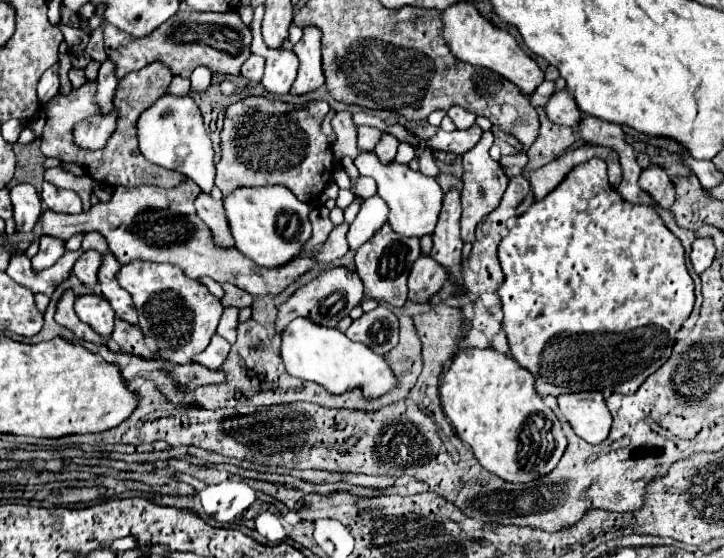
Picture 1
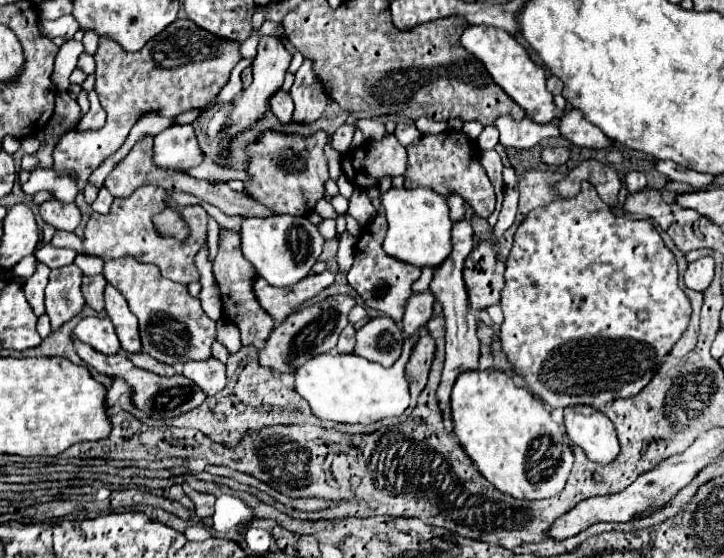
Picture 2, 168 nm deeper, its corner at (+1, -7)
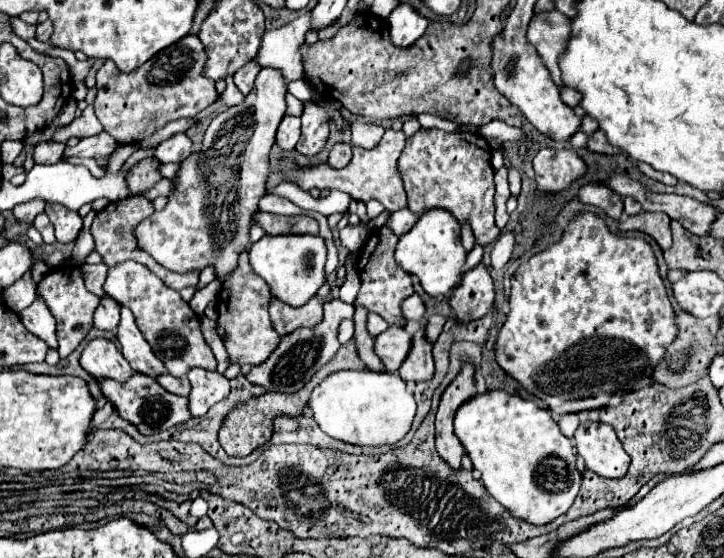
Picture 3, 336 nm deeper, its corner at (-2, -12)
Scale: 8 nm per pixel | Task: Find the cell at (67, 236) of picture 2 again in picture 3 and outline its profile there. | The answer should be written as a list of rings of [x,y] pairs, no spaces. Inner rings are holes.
[[[122,262],[108,270],[104,290],[120,306],[126,306],[136,316],[136,324],[154,354],[164,362],[168,374],[180,378],[190,372],[190,368],[216,370],[216,358],[200,332],[200,318],[192,312],[188,302],[180,294],[168,288],[158,276],[154,276],[146,266],[138,262]]]

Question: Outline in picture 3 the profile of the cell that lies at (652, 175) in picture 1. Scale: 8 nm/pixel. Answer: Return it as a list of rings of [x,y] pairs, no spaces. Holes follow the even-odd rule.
[[[640,212],[636,216],[626,218],[620,222],[620,232],[644,232],[658,242],[662,252],[666,252],[672,244],[670,234],[670,218],[662,212]]]

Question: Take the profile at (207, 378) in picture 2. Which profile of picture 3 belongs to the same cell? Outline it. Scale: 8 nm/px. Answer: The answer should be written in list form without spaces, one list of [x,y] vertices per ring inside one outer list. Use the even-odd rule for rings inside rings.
[[[192,368],[188,372],[188,380],[192,384],[192,392],[188,396],[188,408],[192,418],[204,416],[210,410],[210,406],[224,400],[230,394],[230,382],[218,372]]]

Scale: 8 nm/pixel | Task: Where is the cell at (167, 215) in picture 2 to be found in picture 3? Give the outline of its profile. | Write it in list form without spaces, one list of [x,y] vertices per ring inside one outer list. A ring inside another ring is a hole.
[[[262,68],[246,100],[214,116],[204,132],[200,150],[180,164],[166,208],[150,214],[134,228],[136,244],[158,264],[180,274],[202,272],[212,266],[218,282],[226,282],[226,276],[234,272],[238,256],[250,244],[250,226],[258,212],[258,202],[266,196],[268,158],[276,128],[286,112],[286,92],[282,72]]]

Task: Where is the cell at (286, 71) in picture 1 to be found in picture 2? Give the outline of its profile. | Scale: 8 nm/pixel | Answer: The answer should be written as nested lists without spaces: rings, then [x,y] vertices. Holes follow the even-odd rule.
[[[279,89],[275,95],[271,95],[271,109],[281,119],[281,123],[289,123],[291,113],[293,113],[293,101],[291,101],[289,91]]]

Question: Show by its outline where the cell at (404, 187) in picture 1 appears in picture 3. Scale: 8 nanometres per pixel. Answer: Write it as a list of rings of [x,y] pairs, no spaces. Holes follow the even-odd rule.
[[[446,210],[424,212],[416,226],[398,240],[394,258],[408,274],[418,276],[424,292],[430,298],[446,296],[460,284],[464,274],[462,268],[466,264],[466,250],[460,242],[460,226],[456,218],[450,216],[450,212]]]

